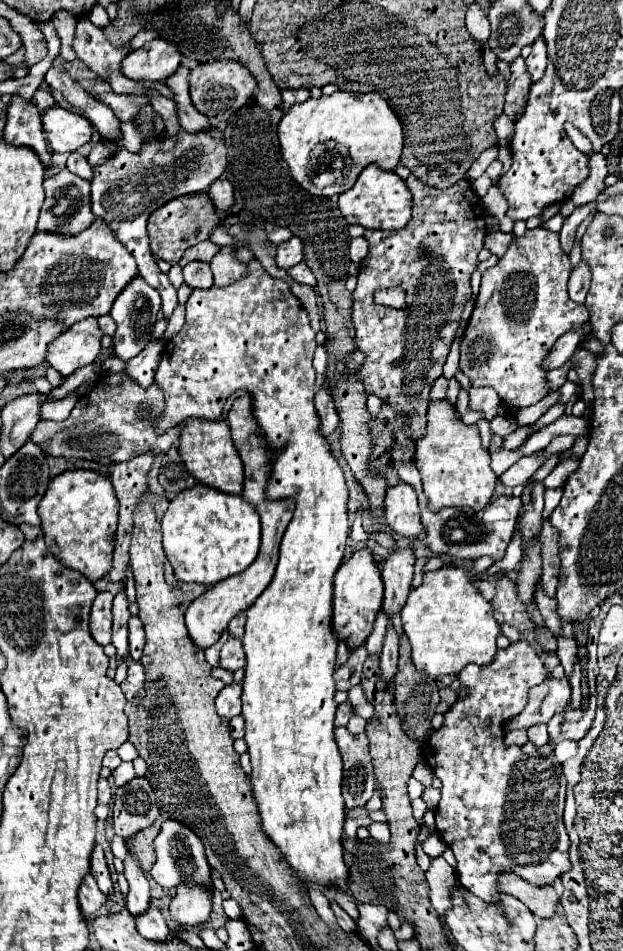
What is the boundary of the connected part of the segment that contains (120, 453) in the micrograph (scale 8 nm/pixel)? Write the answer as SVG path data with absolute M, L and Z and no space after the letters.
M126 372L100 374L92 392L78 402L78 406L64 422L40 420L36 424L36 430L30 434L30 440L36 442L50 456L84 458L84 460L94 460L102 464L126 462L150 450L166 452L172 444L178 444L180 426L174 426L170 434L166 432L162 436L156 436L154 432L156 414L148 414L146 418L140 418L136 414L140 406L148 406L150 410L160 414L164 410L162 390L156 384L152 384L150 388L142 388Z

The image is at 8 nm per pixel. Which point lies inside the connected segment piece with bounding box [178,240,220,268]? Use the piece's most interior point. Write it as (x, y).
(205, 251)

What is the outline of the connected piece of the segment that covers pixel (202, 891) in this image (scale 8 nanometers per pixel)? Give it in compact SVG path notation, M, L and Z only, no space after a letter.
M178 886L170 904L170 914L182 922L182 928L196 928L210 918L212 890L206 886Z

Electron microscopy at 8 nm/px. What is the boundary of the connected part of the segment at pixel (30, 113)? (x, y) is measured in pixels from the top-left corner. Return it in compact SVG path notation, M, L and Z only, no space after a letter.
M12 96L12 102L8 106L8 122L4 128L4 138L12 146L28 146L38 154L44 168L52 168L52 156L46 148L40 114L32 102L22 100L20 96Z

